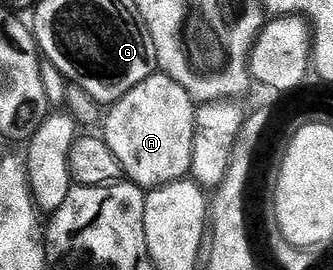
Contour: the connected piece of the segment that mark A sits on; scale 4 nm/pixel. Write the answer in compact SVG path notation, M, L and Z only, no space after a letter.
M156 74L110 105L102 139L123 167L123 176L144 190L182 180L191 171L197 104L171 76Z

